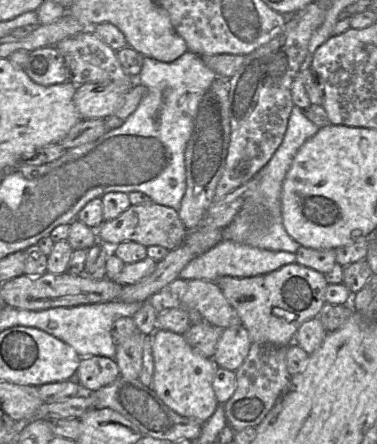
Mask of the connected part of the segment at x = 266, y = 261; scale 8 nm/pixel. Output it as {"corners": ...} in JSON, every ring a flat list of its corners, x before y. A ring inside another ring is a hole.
{"corners":[[222,240,204,254,189,262,180,272,181,279,201,279,216,281,223,276,236,278,254,277,268,274,284,265,296,262,296,255,287,251,271,251]]}

